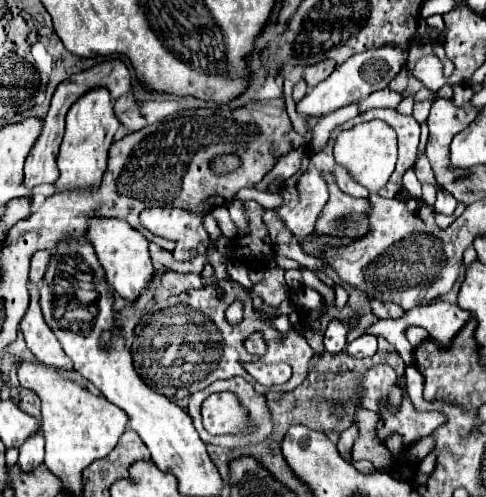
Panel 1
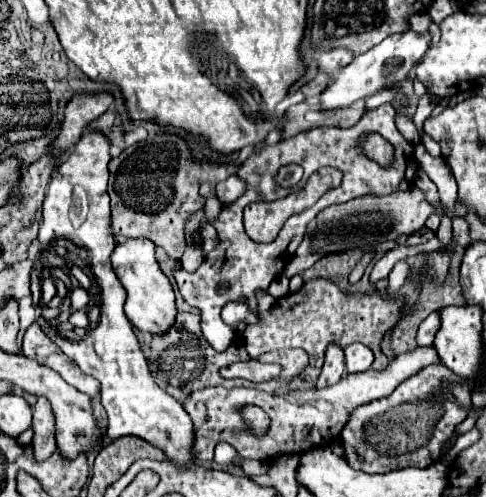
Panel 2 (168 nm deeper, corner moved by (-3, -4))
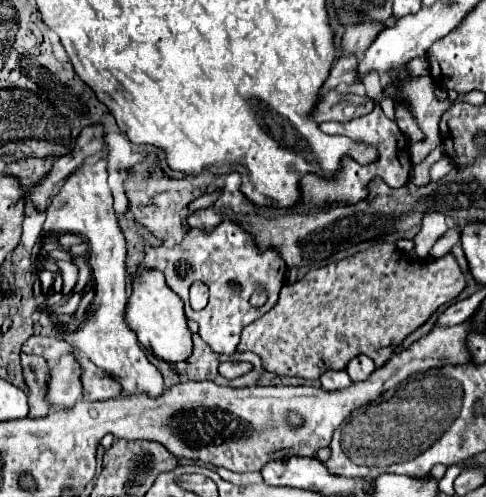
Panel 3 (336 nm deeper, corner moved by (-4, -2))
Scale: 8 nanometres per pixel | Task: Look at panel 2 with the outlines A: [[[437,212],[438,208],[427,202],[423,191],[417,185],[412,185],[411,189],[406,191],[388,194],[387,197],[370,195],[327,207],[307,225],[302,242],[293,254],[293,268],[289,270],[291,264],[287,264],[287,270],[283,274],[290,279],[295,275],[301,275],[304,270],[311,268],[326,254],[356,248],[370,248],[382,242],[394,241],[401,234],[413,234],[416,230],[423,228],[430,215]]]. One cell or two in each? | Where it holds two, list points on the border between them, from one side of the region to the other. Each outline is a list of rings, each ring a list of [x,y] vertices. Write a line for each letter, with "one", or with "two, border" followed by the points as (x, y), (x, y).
A: one

